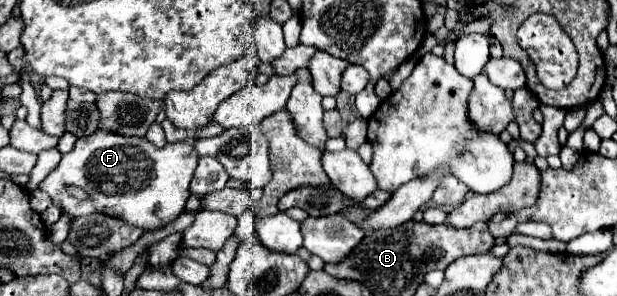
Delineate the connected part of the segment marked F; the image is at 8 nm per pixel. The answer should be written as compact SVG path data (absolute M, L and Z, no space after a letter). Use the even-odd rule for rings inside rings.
M104 129L78 139L74 149L62 155L60 165L40 183L40 189L50 195L62 213L74 217L104 213L144 231L154 231L176 221L184 211L196 163L198 153L194 153L190 141L168 143L158 149L144 137L122 137L118 133L106 133ZM70 187L84 189L88 199L76 199Z

